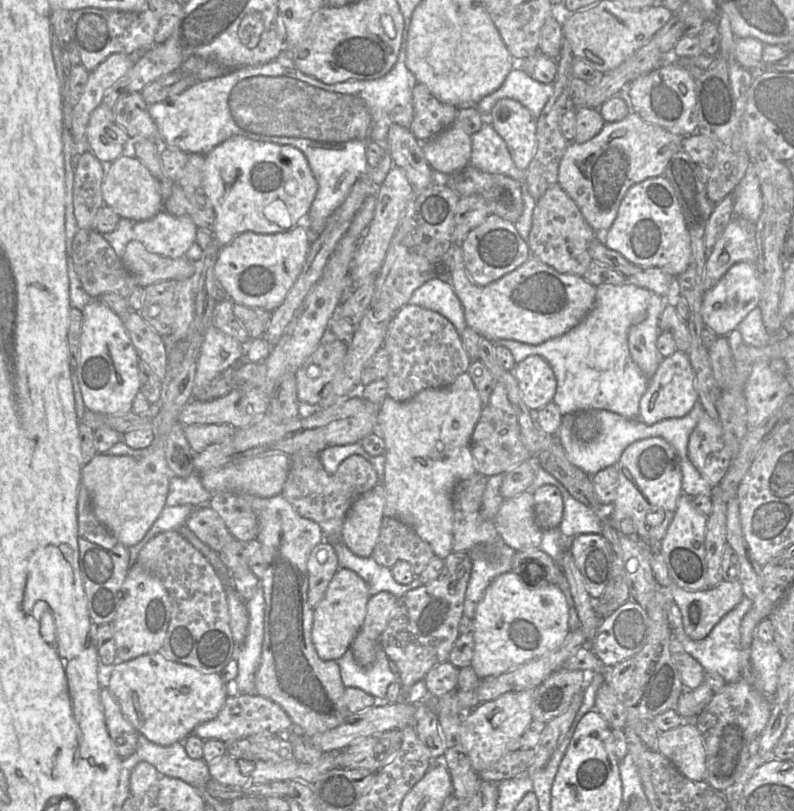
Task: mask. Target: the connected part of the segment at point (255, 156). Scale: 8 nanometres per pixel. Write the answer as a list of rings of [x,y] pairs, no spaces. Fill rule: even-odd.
[[[233,136],[205,155],[201,187],[215,212],[214,241],[206,250],[220,250],[243,232],[275,234],[301,225],[318,183],[299,149]]]

